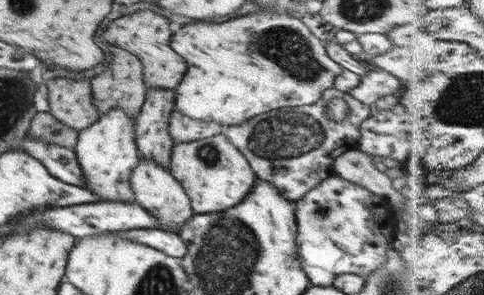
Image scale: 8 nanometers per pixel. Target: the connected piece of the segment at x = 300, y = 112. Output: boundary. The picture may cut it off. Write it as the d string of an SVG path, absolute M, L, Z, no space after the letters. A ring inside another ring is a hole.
M332 86L324 89L320 100L314 104L270 110L266 114L258 114L256 118L250 118L246 124L238 126L238 130L234 130L234 126L227 126L223 128L222 133L230 144L233 144L242 153L256 177L272 183L272 186L275 186L281 195L284 195L284 198L295 201L300 200L308 190L332 174L333 170L330 166L339 154L358 148L359 124L369 118L373 112L374 108L360 104L349 93L340 92ZM334 99L344 102L348 113L335 120L326 119L326 104Z

